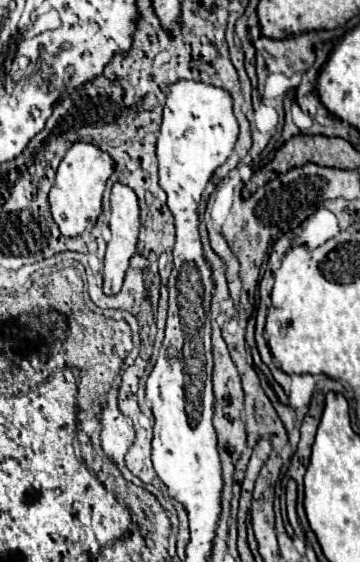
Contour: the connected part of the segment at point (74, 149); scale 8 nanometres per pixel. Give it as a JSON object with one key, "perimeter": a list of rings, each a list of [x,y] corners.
{"perimeter":[[[80,141],[68,149],[68,153],[64,155],[58,167],[56,183],[50,189],[50,197],[48,197],[52,217],[64,235],[76,237],[90,225],[96,225],[102,213],[102,193],[112,173],[114,173],[114,159],[100,147]]]}

